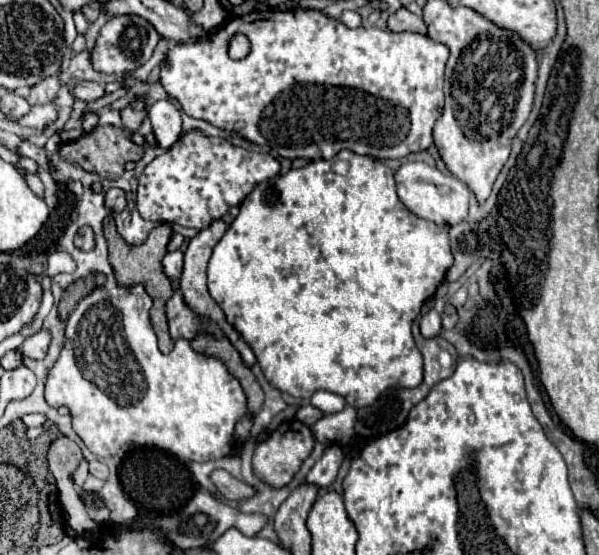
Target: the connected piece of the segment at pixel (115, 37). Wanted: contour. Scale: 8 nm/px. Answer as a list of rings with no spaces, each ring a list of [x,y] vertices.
[[[113,16],[99,32],[95,50],[91,54],[93,66],[95,70],[105,72],[105,74],[133,70],[151,58],[159,38],[161,36],[157,34],[157,30],[141,16]]]

